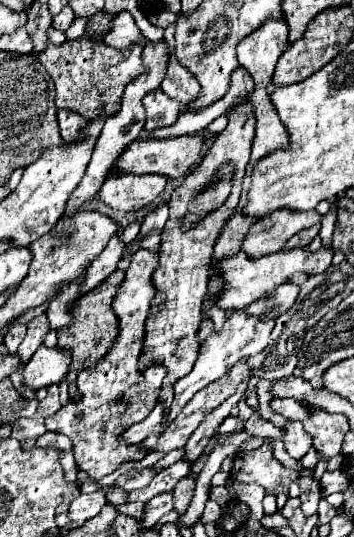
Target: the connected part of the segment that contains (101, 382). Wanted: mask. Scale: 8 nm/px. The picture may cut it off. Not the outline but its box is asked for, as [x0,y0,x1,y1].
[46,250,167,480]

